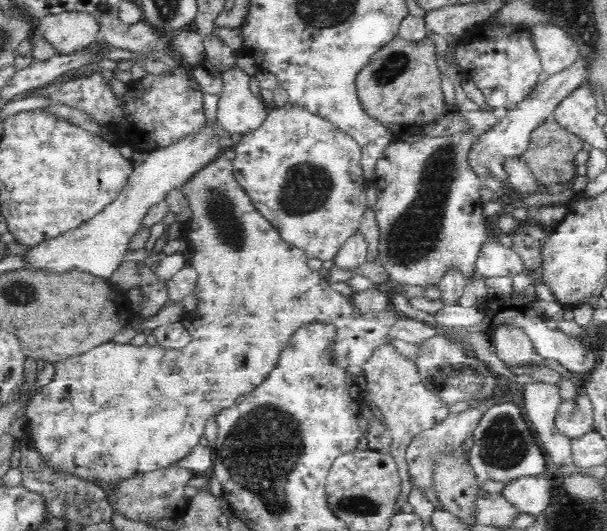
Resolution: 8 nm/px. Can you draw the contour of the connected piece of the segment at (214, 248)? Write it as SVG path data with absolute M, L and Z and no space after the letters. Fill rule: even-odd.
M219 156L216 160L206 165L205 168L197 171L192 178L185 182L184 187L180 188L180 190L184 194L185 201L189 203L189 211L191 213L188 222L182 224L182 239L187 243L188 249L193 254L193 259L190 261L189 266L198 273L197 285L193 290L198 299L198 308L192 313L186 313L182 319L184 327L191 334L192 340L188 343L188 346L181 348L178 352L158 344L155 346L148 344L132 345L130 343L119 344L110 341L84 354L74 355L54 364L54 378L46 386L37 390L34 398L31 398L27 404L25 416L28 417L28 421L25 426L25 434L28 436L29 444L32 445L32 448L36 449L37 453L40 454L45 463L44 465L52 467L54 471L58 471L62 475L76 476L90 483L100 482L102 484L102 482L106 482L106 484L116 486L119 482L127 481L141 474L176 466L182 458L193 452L194 446L198 445L200 437L204 434L206 421L210 417L216 418L221 410L234 407L238 396L252 392L255 387L266 380L269 373L278 366L283 350L291 348L291 338L294 337L294 334L300 328L312 324L333 326L336 329L336 335L333 336L333 340L328 346L328 360L332 361L334 367L347 369L348 366L363 367L376 346L389 342L388 330L390 330L390 326L403 317L393 307L384 311L380 310L379 312L361 315L359 310L355 310L355 306L346 297L330 287L330 283L326 281L326 278L323 278L318 272L311 270L307 263L310 256L304 250L284 241L277 228L254 207L244 188L236 181L233 161L226 159L226 156Z

